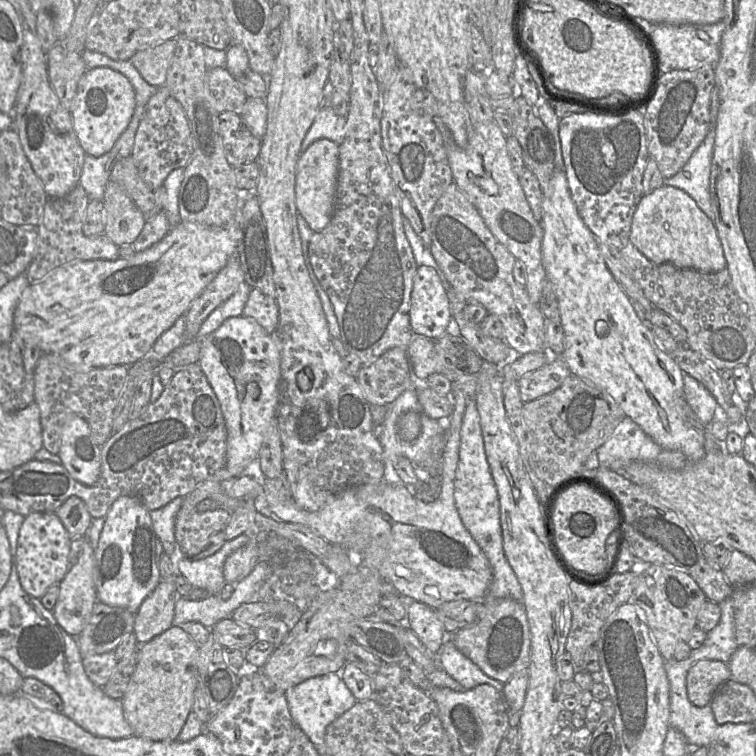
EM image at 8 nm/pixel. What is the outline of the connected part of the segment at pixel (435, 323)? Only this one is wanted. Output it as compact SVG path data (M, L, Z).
M430 265L417 267L410 303L410 325L416 336L439 338L452 327L450 304L440 270Z

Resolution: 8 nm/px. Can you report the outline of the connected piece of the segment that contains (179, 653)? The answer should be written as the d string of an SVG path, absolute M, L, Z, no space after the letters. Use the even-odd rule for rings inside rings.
M175 625L138 646L136 667L122 698L124 717L134 735L152 741L177 740L192 711L198 685L198 652L189 634Z

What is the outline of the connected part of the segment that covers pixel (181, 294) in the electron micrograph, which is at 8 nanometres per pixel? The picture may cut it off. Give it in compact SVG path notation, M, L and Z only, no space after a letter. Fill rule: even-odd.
M237 220L223 227L208 227L190 222L180 222L169 230L166 236L150 248L142 252L135 252L129 259L118 258L113 261L94 259L73 261L53 270L40 281L30 284L22 292L19 303L14 312L14 330L21 336L24 344L36 344L43 353L57 354L78 372L88 372L95 368L107 368L118 365L131 366L145 356L152 353L152 347L157 339L166 332L175 321L186 314L192 301L215 278L218 272L227 264L229 258L237 251L241 239L240 224Z

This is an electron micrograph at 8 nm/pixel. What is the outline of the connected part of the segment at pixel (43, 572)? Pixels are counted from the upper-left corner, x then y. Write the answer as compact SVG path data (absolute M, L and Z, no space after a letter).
M32 512L25 516L17 541L16 565L20 584L29 595L41 598L50 586L61 582L71 567L70 546L69 533L55 512Z

